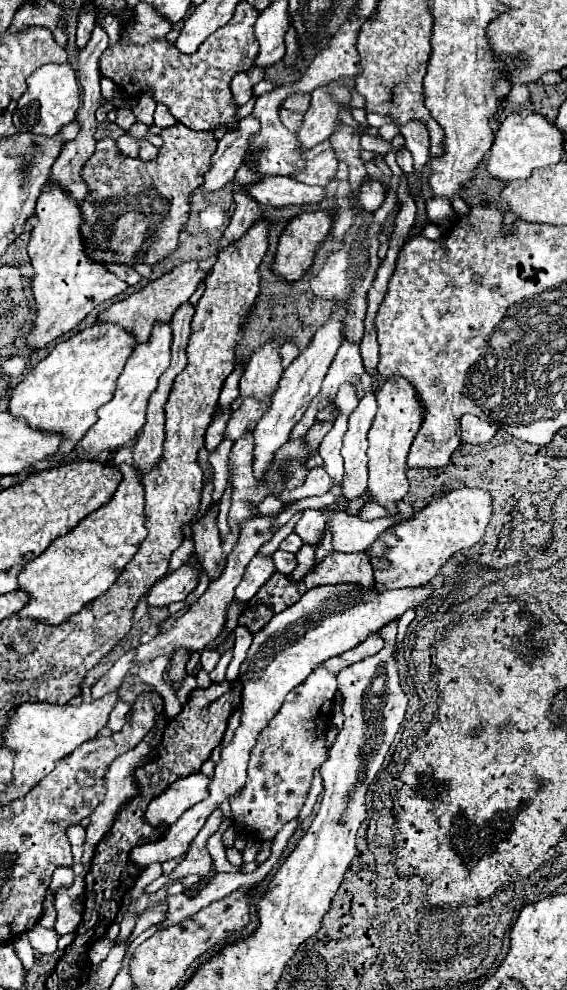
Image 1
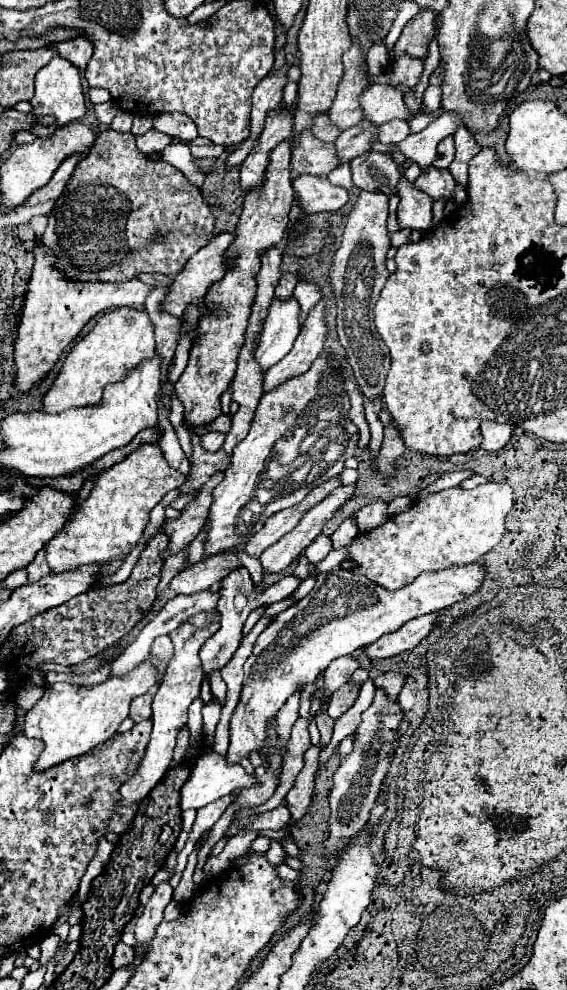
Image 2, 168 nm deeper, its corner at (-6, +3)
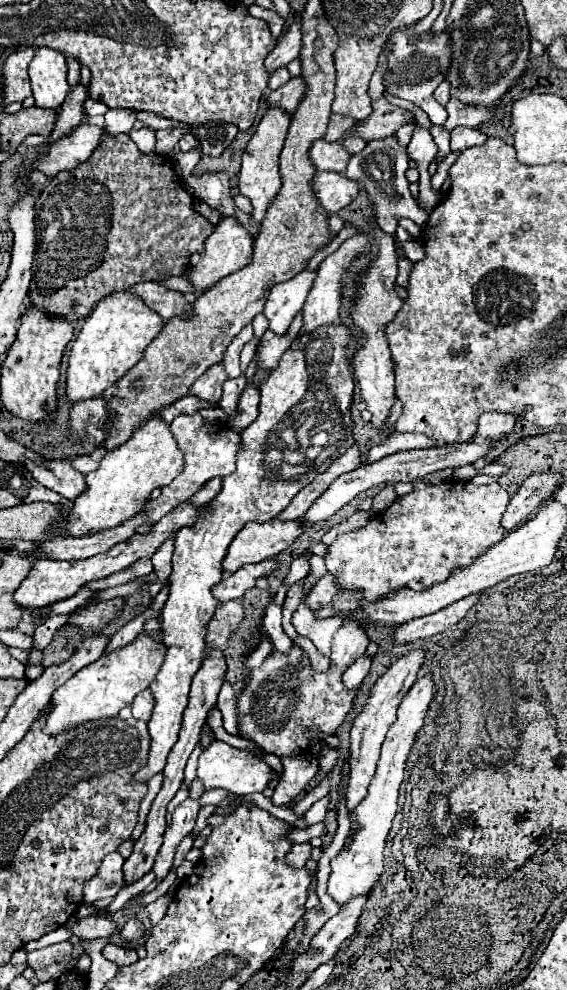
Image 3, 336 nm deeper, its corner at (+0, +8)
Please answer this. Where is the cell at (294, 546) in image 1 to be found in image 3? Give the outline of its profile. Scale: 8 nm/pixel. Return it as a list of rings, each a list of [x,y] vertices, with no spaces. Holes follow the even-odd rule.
[[[306,556],[296,558],[296,560],[292,562],[292,568],[290,568],[290,572],[288,572],[284,584],[296,584],[298,580],[302,580],[302,578],[308,574],[308,570],[310,570],[310,562],[308,562],[308,558],[306,558]]]

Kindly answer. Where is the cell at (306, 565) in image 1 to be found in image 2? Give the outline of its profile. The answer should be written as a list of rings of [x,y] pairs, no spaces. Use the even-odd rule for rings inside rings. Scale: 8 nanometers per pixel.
[[[240,567],[240,569],[234,569],[232,573],[228,573],[224,579],[222,579],[222,587],[220,587],[220,601],[218,601],[218,613],[220,613],[220,629],[204,643],[204,649],[200,649],[200,659],[202,659],[202,667],[204,667],[204,673],[208,675],[212,669],[222,669],[230,659],[232,655],[236,653],[236,649],[240,647],[240,641],[242,641],[242,627],[244,627],[244,621],[246,617],[262,607],[262,605],[270,605],[270,603],[276,603],[276,601],[282,601],[286,597],[290,597],[300,585],[300,579],[298,577],[282,577],[278,583],[266,587],[264,591],[254,587],[252,583],[252,577],[248,573],[248,569]]]

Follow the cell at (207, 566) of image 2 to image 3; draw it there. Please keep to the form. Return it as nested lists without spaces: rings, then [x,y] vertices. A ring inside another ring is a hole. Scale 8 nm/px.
[[[278,518],[264,524],[250,522],[230,544],[230,550],[224,558],[224,570],[236,572],[244,564],[258,564],[262,560],[274,558],[294,540],[298,540],[304,530],[306,526],[300,518],[296,522],[282,522]]]

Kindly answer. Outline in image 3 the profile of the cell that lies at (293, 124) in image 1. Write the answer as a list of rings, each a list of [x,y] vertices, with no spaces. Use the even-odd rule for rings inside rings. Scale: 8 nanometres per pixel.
[[[332,114],[330,116],[330,124],[328,124],[328,134],[326,134],[326,142],[338,142],[340,136],[352,128],[356,124],[354,118],[348,118],[348,116],[340,116],[340,114]]]

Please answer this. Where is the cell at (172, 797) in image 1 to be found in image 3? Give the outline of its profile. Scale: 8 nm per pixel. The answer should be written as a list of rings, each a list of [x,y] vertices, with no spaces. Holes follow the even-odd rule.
[[[216,740],[200,754],[198,778],[204,782],[204,788],[224,788],[236,796],[244,796],[252,792],[262,792],[272,780],[272,770],[258,752],[232,748],[226,742]]]

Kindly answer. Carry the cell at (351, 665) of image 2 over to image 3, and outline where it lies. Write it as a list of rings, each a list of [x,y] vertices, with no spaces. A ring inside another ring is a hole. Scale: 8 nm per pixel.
[[[346,622],[334,634],[330,662],[334,662],[340,668],[350,666],[366,652],[368,644],[370,644],[368,634],[360,622]]]

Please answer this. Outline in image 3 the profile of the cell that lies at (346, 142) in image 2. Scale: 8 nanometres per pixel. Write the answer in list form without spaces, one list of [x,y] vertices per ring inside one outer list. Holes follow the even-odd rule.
[[[386,98],[376,100],[372,104],[372,114],[362,120],[356,128],[356,134],[362,136],[364,140],[378,140],[386,136],[394,136],[396,130],[404,124],[412,124],[416,116],[400,106],[390,104]]]

